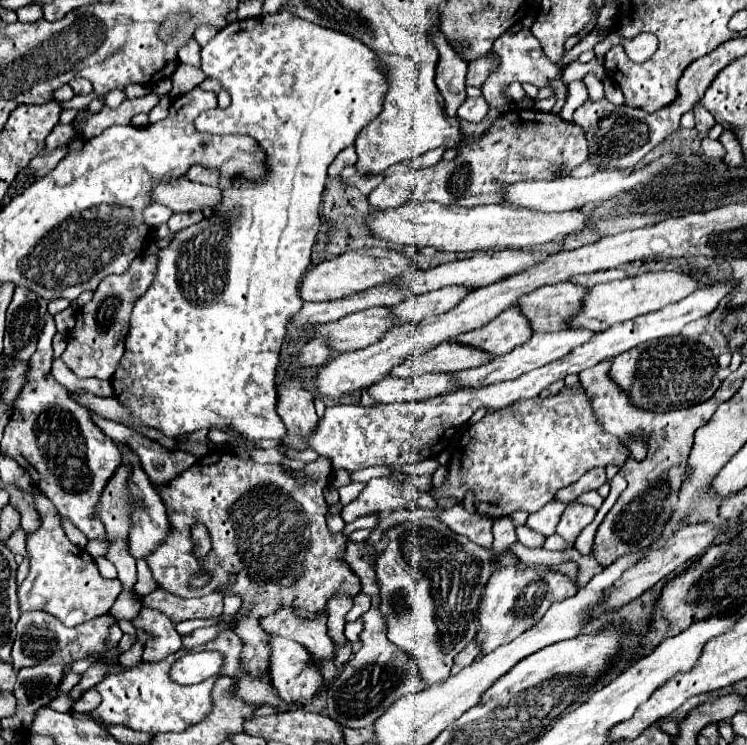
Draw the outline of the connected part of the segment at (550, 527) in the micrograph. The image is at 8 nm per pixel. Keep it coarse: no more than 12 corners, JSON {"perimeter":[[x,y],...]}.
{"perimeter":[[552,500],[530,514],[526,526],[544,536],[556,532],[564,502]]}

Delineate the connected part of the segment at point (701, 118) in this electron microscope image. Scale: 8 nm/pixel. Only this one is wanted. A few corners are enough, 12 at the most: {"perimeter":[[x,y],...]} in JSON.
{"perimeter":[[694,104],[694,120],[700,136],[714,126],[712,114],[702,104]]}

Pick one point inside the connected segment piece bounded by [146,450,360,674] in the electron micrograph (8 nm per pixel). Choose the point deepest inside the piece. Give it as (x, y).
(268, 527)

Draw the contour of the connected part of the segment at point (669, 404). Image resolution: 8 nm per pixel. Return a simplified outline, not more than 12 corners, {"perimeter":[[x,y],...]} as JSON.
{"perimeter":[[660,338],[612,360],[630,404],[672,412],[720,386],[710,348]]}

